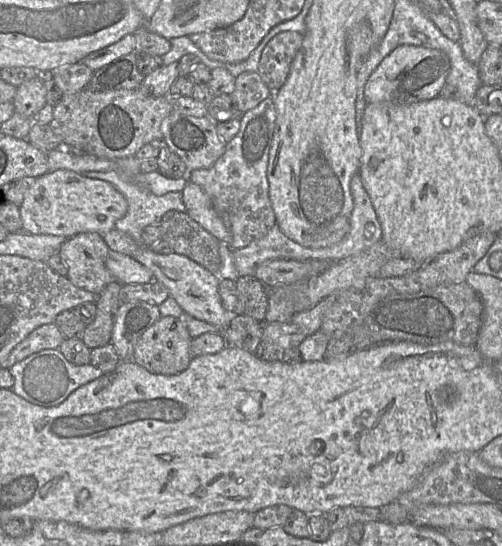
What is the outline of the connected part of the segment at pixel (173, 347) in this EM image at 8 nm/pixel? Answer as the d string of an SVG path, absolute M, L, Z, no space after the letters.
M161 317L138 339L134 347L133 361L154 374L176 375L184 371L192 359L192 337L182 319Z

